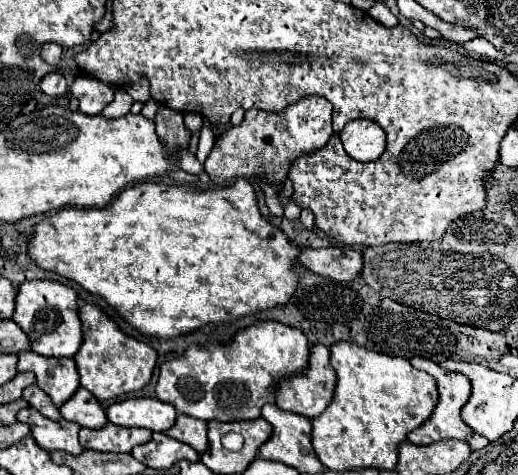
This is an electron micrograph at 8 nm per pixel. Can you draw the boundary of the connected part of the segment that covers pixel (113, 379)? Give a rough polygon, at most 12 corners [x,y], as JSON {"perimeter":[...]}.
{"perimeter":[[100,307],[80,309],[74,361],[98,401],[140,391],[158,357]]}

